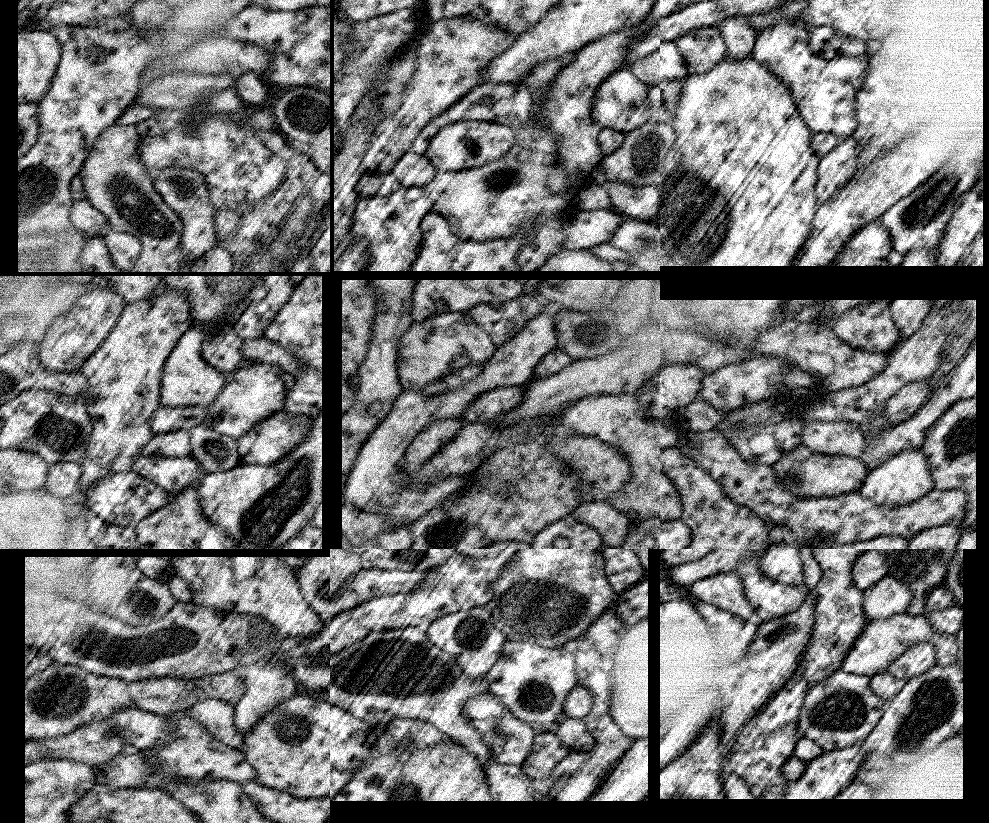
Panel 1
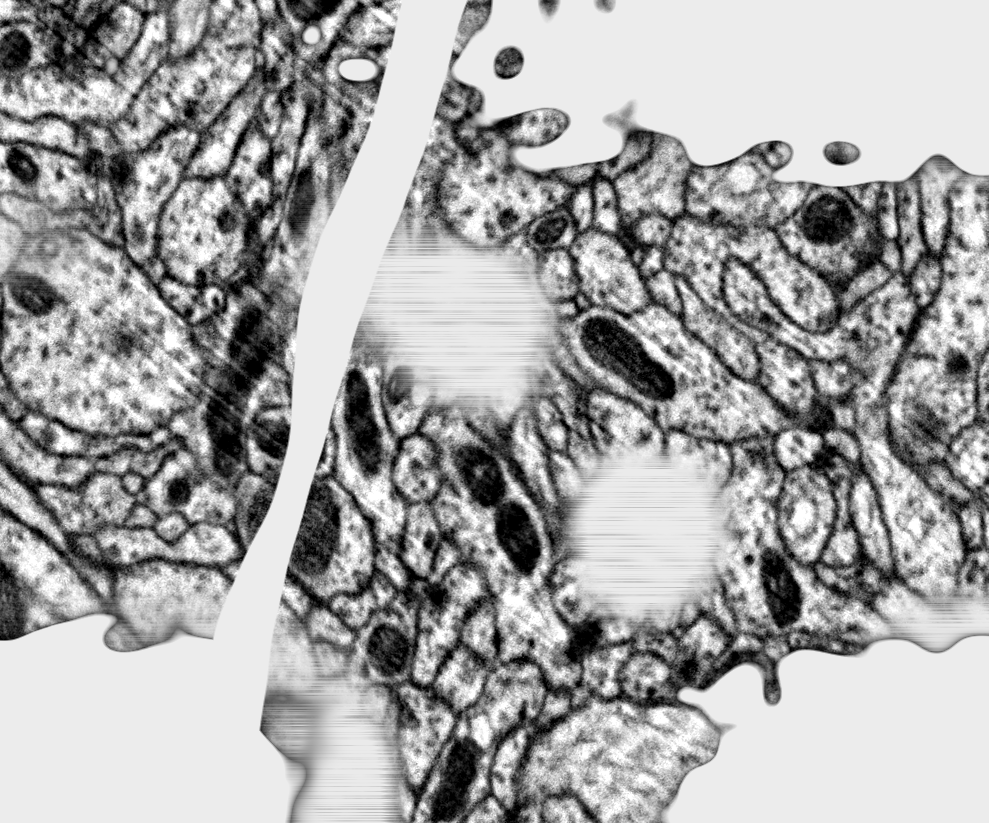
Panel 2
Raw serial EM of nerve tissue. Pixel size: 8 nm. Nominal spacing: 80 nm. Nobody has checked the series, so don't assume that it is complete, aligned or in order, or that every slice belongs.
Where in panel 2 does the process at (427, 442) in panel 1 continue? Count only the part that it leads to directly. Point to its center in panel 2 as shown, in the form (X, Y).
(555, 434)

